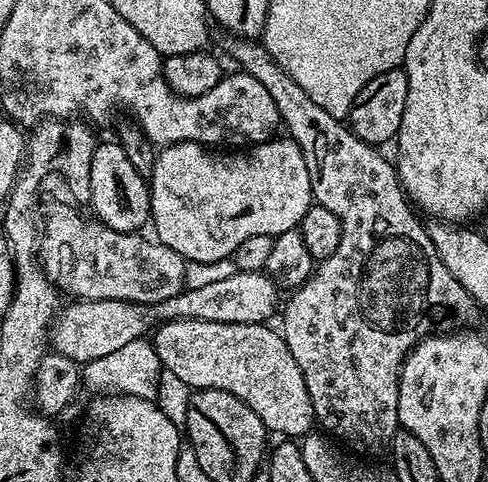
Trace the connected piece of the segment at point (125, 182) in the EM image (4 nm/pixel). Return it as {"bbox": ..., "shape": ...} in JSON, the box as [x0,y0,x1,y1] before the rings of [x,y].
{"bbox":[89,141,151,234],"shape":[[[100,141],[93,152],[93,164],[89,168],[89,192],[91,200],[90,209],[93,208],[94,217],[105,223],[109,228],[113,228],[122,234],[133,234],[142,231],[143,225],[148,225],[151,217],[151,188],[148,179],[142,178],[133,168],[133,163],[129,161],[129,156],[125,156],[125,148],[121,148],[118,141]]]}

